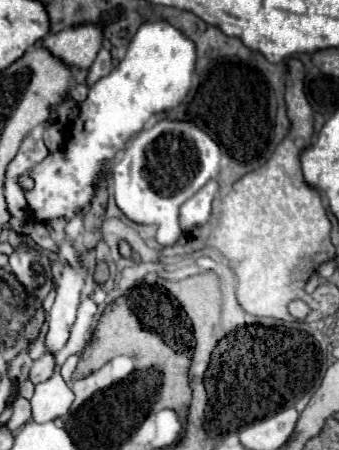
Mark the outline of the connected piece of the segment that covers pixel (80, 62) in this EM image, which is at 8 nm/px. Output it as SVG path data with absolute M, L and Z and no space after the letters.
M85 24L45 36L43 48L47 48L53 58L61 60L71 70L87 70L101 50L101 40L101 28Z

